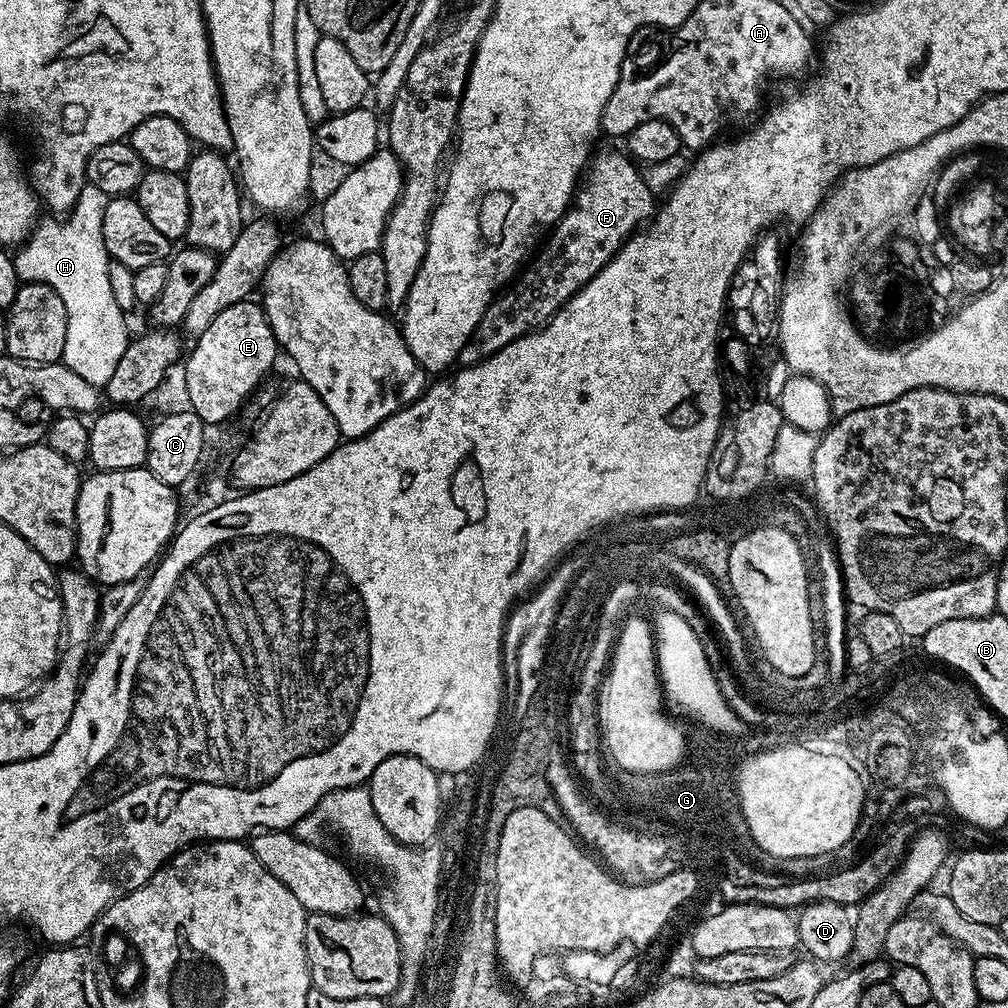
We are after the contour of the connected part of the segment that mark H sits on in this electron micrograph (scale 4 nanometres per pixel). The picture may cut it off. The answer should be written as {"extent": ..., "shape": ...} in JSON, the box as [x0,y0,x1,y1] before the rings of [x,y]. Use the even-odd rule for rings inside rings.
{"extent":[15,183,130,386],"shape":[[[85,183],[82,194],[78,194],[78,202],[71,208],[66,218],[41,219],[32,229],[31,236],[15,253],[17,277],[25,284],[45,284],[62,298],[62,306],[66,306],[66,346],[62,362],[78,378],[86,378],[86,382],[97,386],[105,386],[113,377],[122,354],[125,353],[130,341],[128,324],[124,321],[126,312],[114,302],[110,288],[108,264],[110,257],[102,238],[102,214],[106,214],[106,206],[110,197],[92,184]]]}

